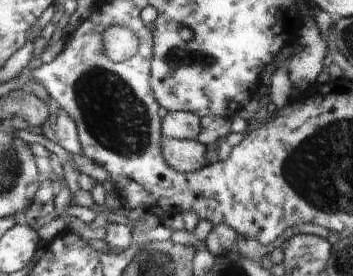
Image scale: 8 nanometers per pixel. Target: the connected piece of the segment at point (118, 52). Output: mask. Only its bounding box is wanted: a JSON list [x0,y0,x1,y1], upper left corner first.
[103,25,140,63]

